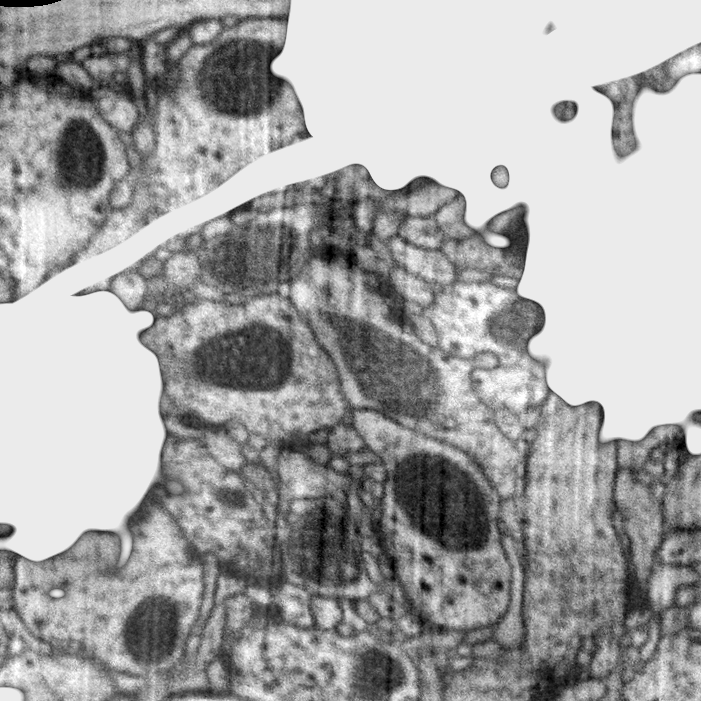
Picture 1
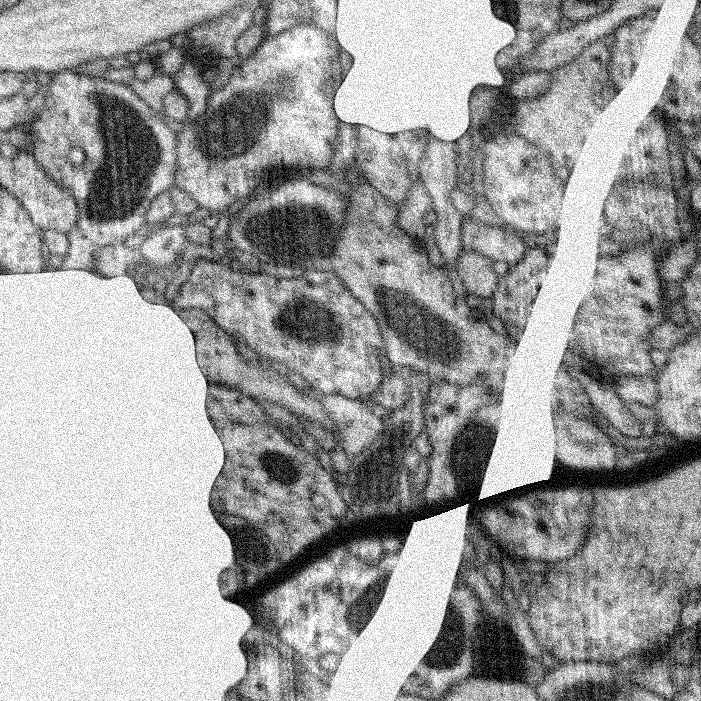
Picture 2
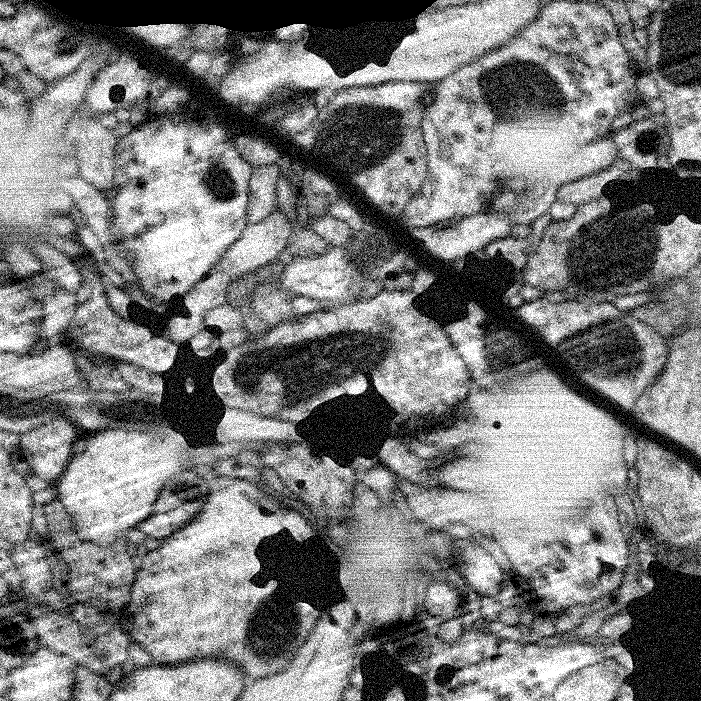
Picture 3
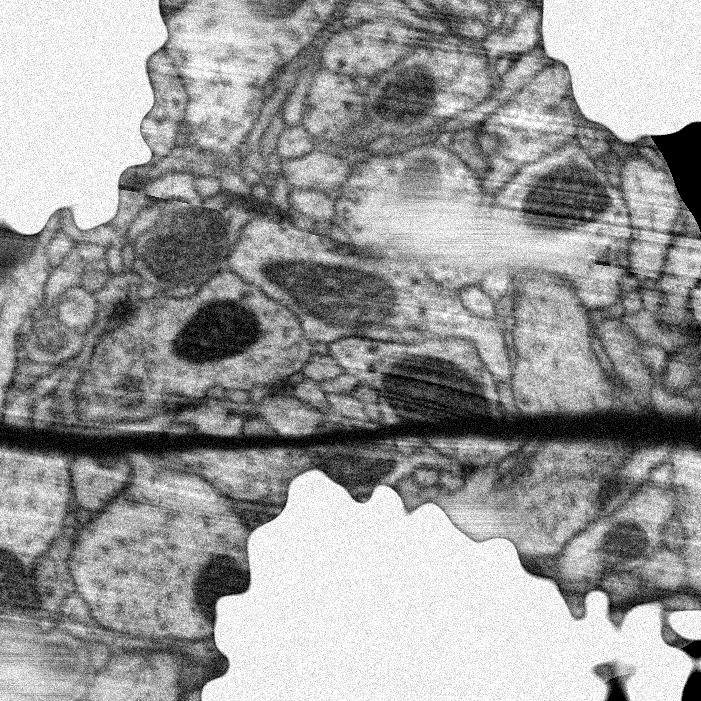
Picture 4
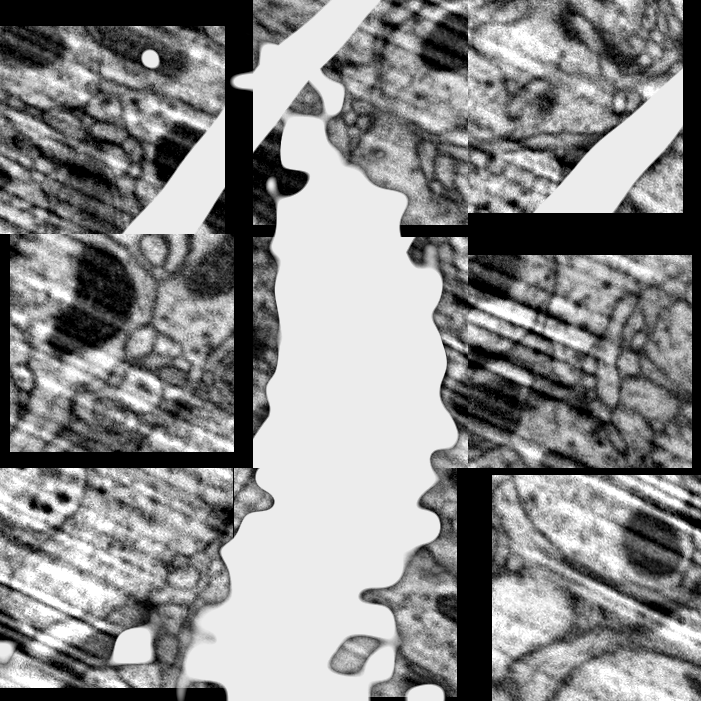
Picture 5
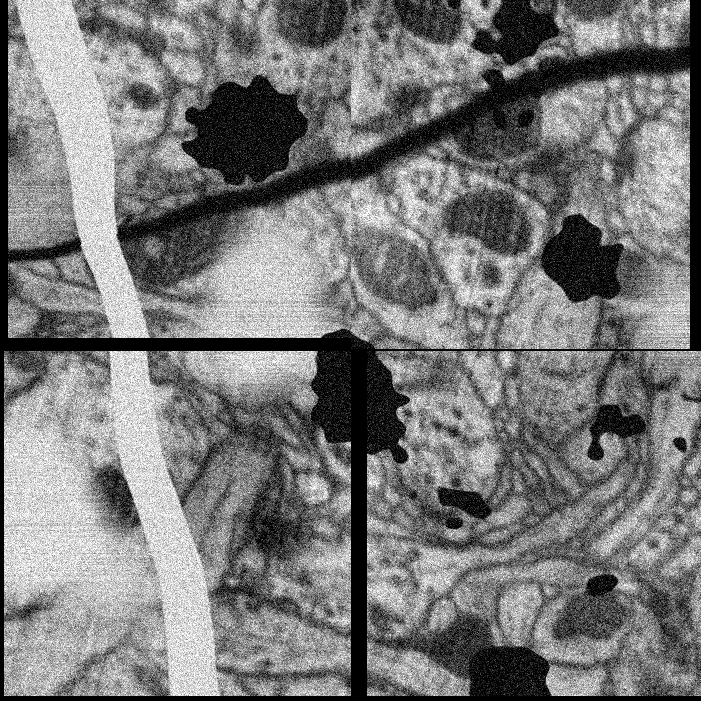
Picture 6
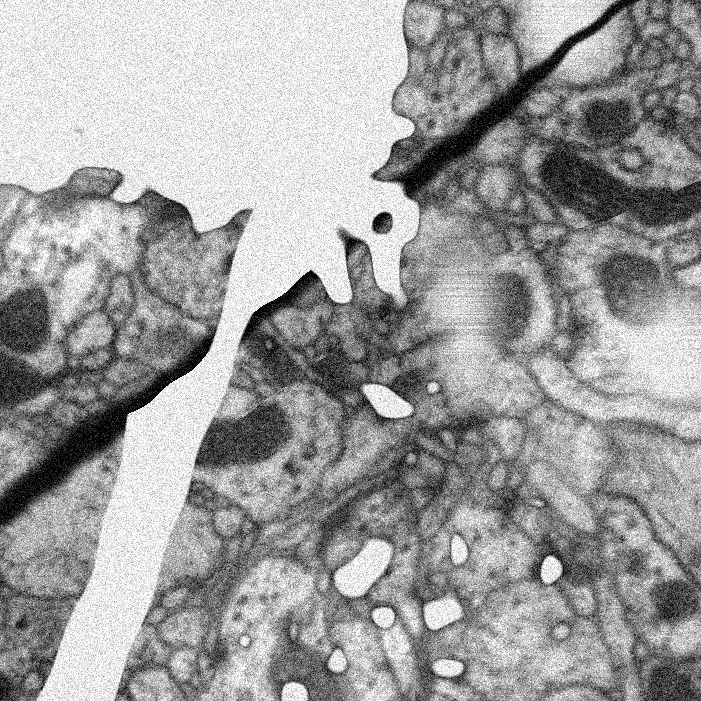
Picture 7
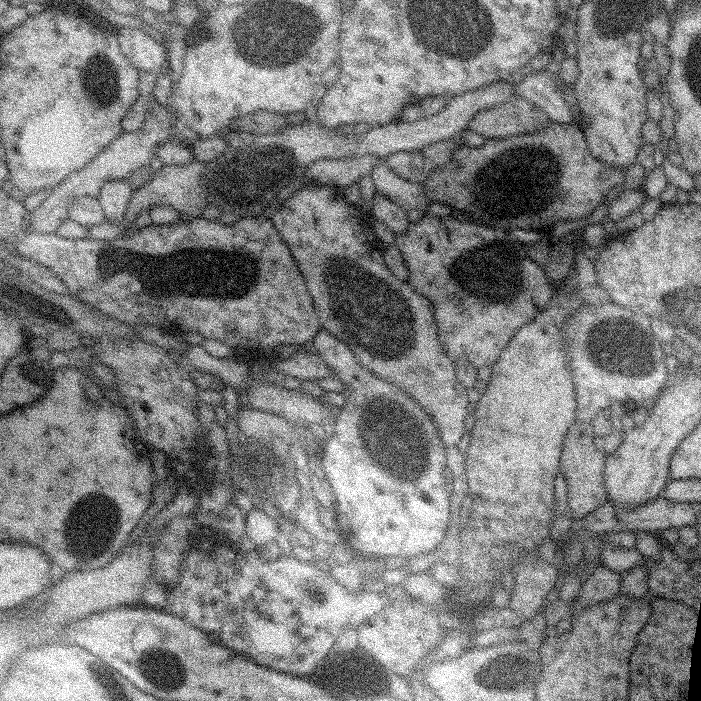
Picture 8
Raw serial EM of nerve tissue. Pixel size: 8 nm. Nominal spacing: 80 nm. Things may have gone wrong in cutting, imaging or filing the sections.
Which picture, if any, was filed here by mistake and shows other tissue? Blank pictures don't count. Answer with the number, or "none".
none

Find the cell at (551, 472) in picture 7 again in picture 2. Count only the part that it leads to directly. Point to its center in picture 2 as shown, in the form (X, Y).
(438, 173)

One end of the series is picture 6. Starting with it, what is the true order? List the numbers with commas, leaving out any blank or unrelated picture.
6, 3, 8, 1, 4, 5, 2, 7

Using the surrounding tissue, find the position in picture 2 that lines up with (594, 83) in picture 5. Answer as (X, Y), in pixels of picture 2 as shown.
(673, 181)

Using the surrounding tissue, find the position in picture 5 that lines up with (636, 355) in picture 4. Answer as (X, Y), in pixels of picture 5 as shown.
(465, 183)

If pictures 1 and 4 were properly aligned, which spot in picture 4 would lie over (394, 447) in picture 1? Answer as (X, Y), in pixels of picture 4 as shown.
(380, 364)

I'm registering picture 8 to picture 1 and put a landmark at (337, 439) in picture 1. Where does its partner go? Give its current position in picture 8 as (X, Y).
(295, 358)

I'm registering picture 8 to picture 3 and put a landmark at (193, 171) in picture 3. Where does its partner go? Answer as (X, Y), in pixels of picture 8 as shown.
(82, 67)

